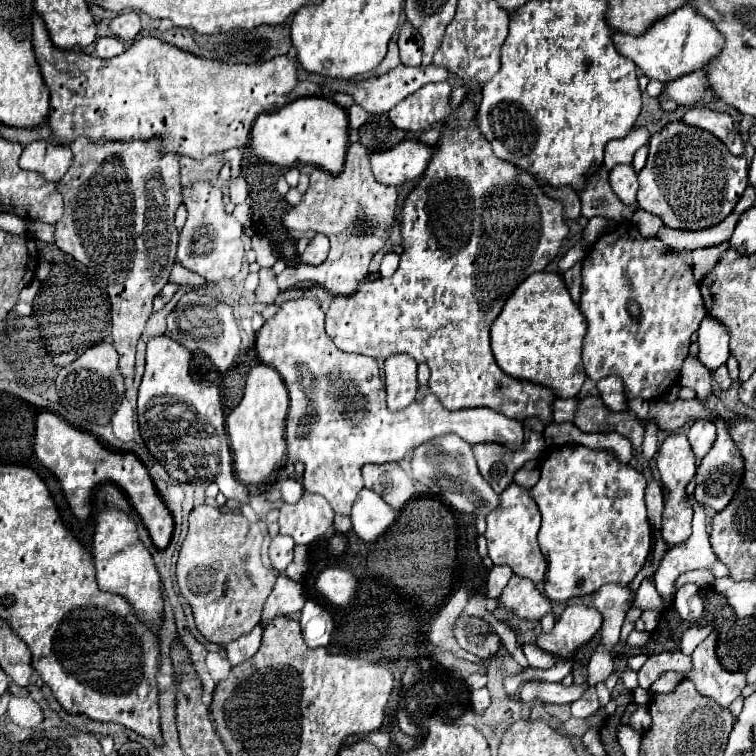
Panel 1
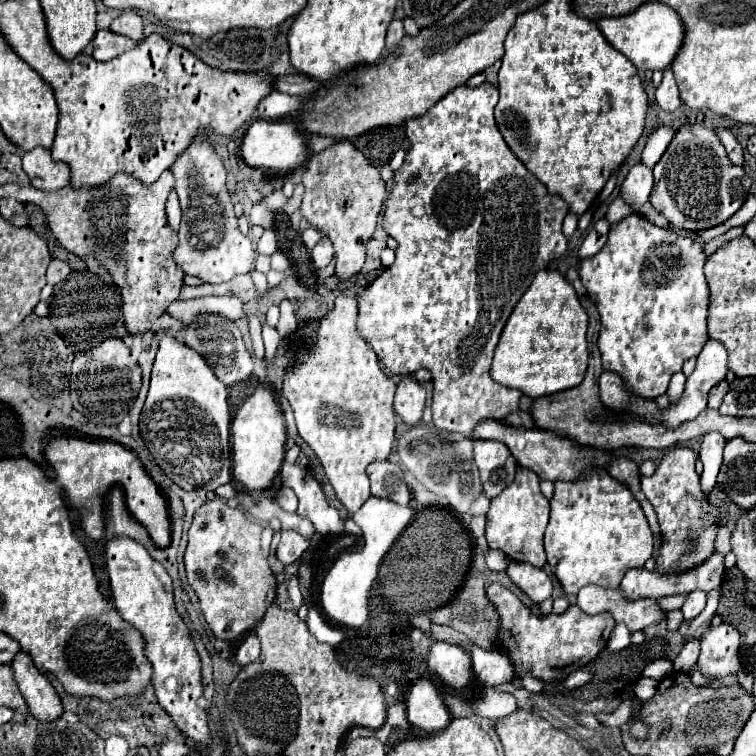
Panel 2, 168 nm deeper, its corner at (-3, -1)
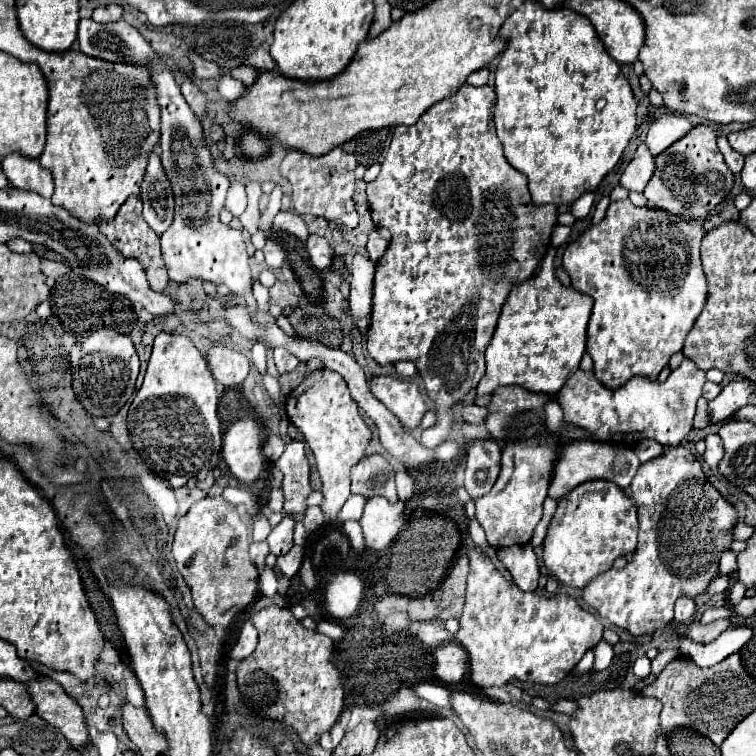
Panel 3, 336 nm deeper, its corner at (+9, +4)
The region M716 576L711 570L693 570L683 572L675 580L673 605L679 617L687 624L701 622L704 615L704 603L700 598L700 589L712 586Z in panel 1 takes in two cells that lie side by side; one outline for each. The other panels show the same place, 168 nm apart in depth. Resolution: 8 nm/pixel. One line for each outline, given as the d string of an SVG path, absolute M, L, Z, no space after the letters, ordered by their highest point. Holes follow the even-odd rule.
M705 568L702 570L693 570L686 573L683 572L683 574L679 575L679 578L675 580L675 593L685 583L693 583L696 586L699 586L700 589L703 589L708 586L712 586L712 582L714 582L715 579L716 576L712 573L712 571Z
M685 583L674 594L673 605L679 617L687 624L701 622L704 615L704 603L700 598L700 588L695 584Z

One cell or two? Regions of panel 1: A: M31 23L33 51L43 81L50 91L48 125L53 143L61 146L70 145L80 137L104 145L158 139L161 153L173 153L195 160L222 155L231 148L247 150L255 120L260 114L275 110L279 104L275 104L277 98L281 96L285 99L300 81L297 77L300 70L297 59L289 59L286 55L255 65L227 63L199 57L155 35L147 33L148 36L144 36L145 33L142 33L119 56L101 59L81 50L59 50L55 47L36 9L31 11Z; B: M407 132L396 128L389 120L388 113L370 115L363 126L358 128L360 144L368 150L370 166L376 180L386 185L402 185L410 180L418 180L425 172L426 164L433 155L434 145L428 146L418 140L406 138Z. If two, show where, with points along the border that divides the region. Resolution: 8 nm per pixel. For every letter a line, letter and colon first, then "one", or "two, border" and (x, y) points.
A: one
B: two, border (406, 138), (388, 149), (371, 154)

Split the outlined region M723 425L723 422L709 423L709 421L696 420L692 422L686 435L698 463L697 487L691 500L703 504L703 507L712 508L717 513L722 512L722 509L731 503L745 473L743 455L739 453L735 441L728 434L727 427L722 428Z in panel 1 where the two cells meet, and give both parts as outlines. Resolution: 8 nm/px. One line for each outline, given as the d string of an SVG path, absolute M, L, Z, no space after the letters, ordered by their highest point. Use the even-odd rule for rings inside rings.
M696 420L692 422L689 433L686 435L689 439L691 449L695 455L697 463L705 459L705 455L709 453L714 446L717 438L717 423L709 423L709 421Z
M717 422L717 438L715 439L714 446L711 448L708 454L705 455L704 460L700 460L697 464L696 470L696 483L697 487L691 498L693 502L703 504L703 507L709 507L716 512L722 512L722 509L726 508L743 481L745 473L745 464L743 455L739 453L735 441L728 434L727 427L723 426L723 422Z

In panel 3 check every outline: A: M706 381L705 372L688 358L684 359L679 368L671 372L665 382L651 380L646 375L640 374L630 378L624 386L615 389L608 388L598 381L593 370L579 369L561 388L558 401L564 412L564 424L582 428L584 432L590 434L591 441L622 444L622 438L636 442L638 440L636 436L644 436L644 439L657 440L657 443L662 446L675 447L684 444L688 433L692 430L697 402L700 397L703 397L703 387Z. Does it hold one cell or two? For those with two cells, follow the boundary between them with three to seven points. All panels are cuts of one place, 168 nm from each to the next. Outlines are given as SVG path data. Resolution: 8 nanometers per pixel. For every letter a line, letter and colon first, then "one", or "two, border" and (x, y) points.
A: one

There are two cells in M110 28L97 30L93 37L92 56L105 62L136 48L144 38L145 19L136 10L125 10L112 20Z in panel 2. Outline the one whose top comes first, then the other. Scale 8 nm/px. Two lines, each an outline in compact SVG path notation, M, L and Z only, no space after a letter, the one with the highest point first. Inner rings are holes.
M125 10L112 20L110 31L124 35L134 41L140 42L144 38L142 34L145 19L136 10Z
M109 28L97 30L92 40L94 46L92 56L96 61L105 62L136 48L138 43L138 41L124 37L124 35L113 33Z

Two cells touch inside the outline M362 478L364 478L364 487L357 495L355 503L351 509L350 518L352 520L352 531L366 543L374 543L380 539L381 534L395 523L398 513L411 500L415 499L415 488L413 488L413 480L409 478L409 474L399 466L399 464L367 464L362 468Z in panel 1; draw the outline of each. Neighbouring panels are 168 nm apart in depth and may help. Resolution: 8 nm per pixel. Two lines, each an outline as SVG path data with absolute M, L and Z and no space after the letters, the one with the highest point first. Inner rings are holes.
M367 464L362 468L362 478L364 478L365 488L377 492L391 508L398 512L400 512L411 499L415 499L413 480L409 478L409 474L407 474L399 464Z
M363 487L351 509L352 531L362 541L374 543L395 523L398 513L377 492Z

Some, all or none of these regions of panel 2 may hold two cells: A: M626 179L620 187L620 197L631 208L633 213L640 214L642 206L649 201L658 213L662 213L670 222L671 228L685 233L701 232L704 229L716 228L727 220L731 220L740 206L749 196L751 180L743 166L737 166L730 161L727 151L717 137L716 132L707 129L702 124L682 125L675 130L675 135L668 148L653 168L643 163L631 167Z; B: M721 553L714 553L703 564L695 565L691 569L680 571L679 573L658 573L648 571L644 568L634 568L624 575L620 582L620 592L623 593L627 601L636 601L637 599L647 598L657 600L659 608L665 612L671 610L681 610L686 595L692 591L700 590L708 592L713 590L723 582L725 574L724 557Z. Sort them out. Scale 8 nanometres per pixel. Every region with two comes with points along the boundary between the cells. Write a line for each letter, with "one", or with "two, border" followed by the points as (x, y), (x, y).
A: two, border (652, 168), (653, 184), (648, 197), (649, 200)
B: two, border (685, 595), (669, 594), (661, 596), (657, 600)

